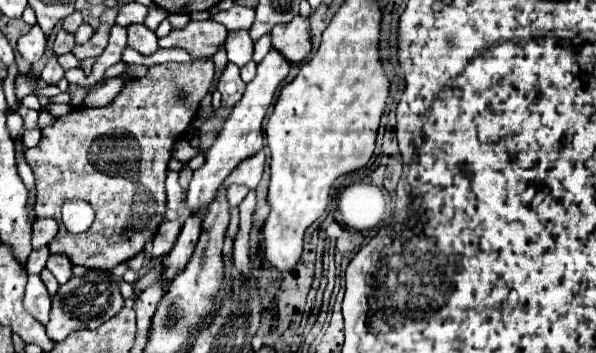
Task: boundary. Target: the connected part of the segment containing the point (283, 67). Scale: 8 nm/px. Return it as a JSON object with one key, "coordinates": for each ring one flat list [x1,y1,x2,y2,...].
{"coordinates":[[271,50,265,60,257,66,257,76,253,82,247,84,245,92,243,92,243,98,235,104,233,112,229,114,229,118,225,120,223,128,219,130,217,134,217,140,213,142,213,146,207,150,205,154,205,164,201,168,197,168,193,172,193,178,187,186,187,194,185,194,185,204,187,204,187,210,191,214,199,212,201,208,209,206,209,202,215,198,217,194,217,188,223,184,223,180,227,178,227,174,241,162,245,160,247,156,253,156,257,154,261,148,263,148,263,118,267,114,267,108,269,104,273,102,273,96,275,96,275,90,277,86,285,80,285,76,289,74,289,62,277,52,277,50]]}

